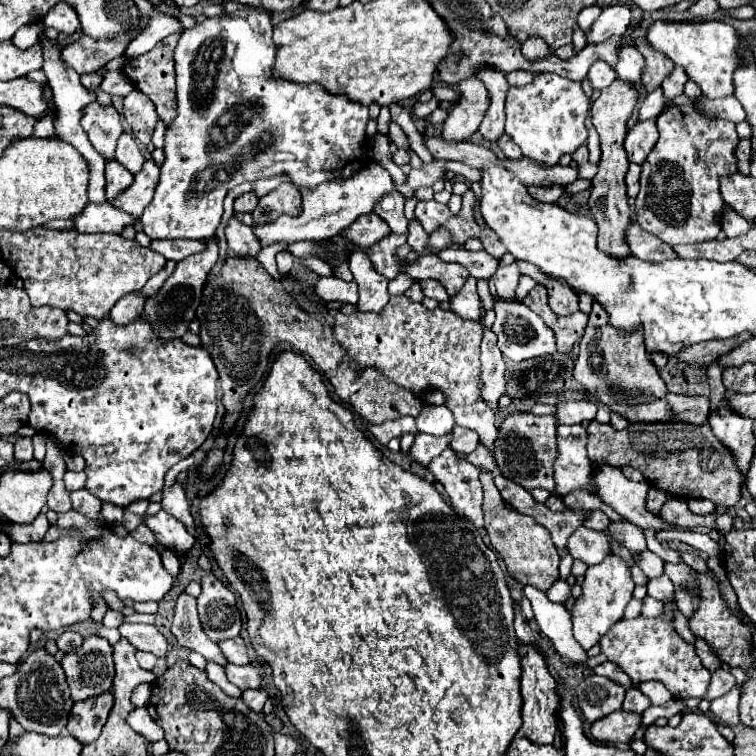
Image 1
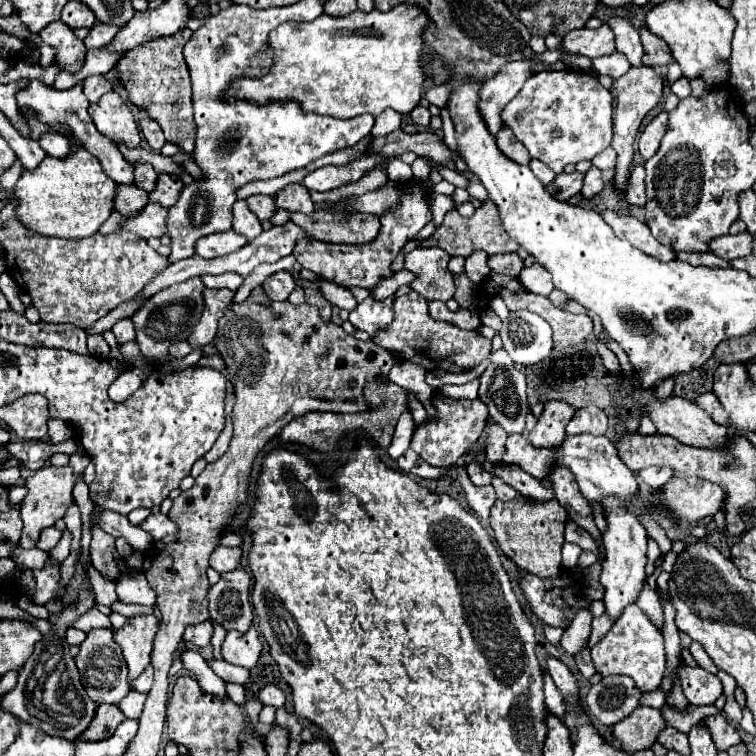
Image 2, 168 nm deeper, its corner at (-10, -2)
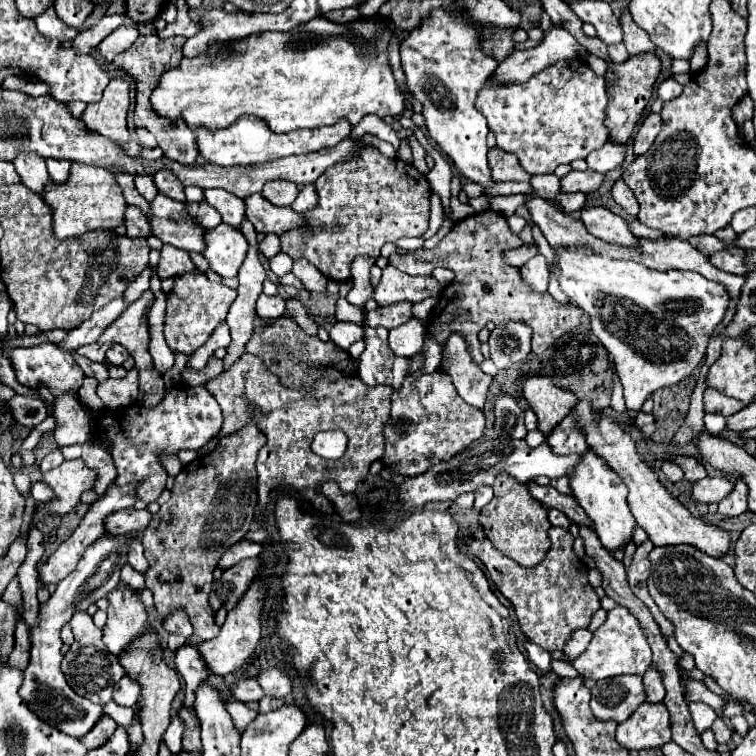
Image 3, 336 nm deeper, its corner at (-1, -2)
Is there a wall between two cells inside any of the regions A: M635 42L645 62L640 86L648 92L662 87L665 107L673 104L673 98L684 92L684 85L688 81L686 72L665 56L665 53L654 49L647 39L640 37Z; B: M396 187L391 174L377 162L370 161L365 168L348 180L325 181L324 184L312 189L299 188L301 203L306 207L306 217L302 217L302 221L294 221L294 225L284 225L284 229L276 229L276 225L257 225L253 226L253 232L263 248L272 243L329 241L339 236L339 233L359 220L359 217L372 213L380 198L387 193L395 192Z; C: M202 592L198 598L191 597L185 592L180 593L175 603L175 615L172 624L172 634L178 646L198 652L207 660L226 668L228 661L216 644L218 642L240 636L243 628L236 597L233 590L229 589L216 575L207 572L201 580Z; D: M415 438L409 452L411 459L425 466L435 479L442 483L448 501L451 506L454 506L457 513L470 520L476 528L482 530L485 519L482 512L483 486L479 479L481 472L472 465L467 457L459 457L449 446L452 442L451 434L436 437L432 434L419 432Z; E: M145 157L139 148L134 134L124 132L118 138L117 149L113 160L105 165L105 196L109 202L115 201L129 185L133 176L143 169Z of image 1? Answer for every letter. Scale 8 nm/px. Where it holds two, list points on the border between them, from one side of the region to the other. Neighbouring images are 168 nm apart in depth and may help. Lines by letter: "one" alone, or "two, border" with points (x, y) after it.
A: two, border (675, 65), (660, 83), (661, 86)
B: one
C: two, border (197, 599), (196, 610), (199, 622), (207, 637), (215, 645)
D: two, border (449, 446), (436, 456), (424, 465)
E: two, border (113, 160), (119, 162), (132, 176)

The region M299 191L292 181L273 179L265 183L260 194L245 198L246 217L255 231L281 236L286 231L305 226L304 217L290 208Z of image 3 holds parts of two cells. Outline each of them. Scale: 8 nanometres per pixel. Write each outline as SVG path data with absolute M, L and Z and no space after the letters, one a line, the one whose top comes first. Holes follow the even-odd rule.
M273 179L265 183L260 194L273 203L273 205L290 206L299 194L299 187L292 181L285 179Z
M261 194L250 195L244 199L244 202L246 217L248 217L257 233L264 233L265 235L275 233L275 235L281 236L286 231L292 231L298 227L305 226L304 217L300 213L293 211L293 208L290 208L290 206L279 207L278 205L273 205Z

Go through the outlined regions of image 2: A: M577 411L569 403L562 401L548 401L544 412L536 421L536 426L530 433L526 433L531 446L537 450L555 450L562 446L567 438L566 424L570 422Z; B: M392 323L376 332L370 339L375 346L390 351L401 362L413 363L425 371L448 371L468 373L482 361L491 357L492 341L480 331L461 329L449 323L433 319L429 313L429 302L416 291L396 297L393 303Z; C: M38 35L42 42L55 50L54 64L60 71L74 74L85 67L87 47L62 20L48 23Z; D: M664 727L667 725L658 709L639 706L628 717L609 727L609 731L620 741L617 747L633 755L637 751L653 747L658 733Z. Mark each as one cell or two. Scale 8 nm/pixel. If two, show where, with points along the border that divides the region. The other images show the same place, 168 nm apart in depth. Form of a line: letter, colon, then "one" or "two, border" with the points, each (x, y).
A: one
B: one
C: one
D: one

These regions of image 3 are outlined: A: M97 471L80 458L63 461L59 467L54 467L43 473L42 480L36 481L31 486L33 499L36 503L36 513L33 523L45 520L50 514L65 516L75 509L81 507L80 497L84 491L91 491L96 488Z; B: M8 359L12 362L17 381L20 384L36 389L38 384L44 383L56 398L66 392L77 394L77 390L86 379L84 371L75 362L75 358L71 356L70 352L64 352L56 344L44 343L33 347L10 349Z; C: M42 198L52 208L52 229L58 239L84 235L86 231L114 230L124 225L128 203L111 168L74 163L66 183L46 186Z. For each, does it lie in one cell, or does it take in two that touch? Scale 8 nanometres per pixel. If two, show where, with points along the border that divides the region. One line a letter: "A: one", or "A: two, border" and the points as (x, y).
A: two, border (41, 481), (45, 482), (57, 497), (51, 501), (36, 504)
B: one
C: one

